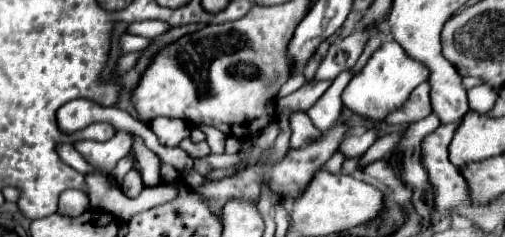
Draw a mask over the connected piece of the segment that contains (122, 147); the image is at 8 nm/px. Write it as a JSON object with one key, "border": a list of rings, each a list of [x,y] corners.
{"border":[[[118,131],[110,141],[76,141],[74,149],[100,173],[110,175],[116,163],[130,153],[130,133]]]}

